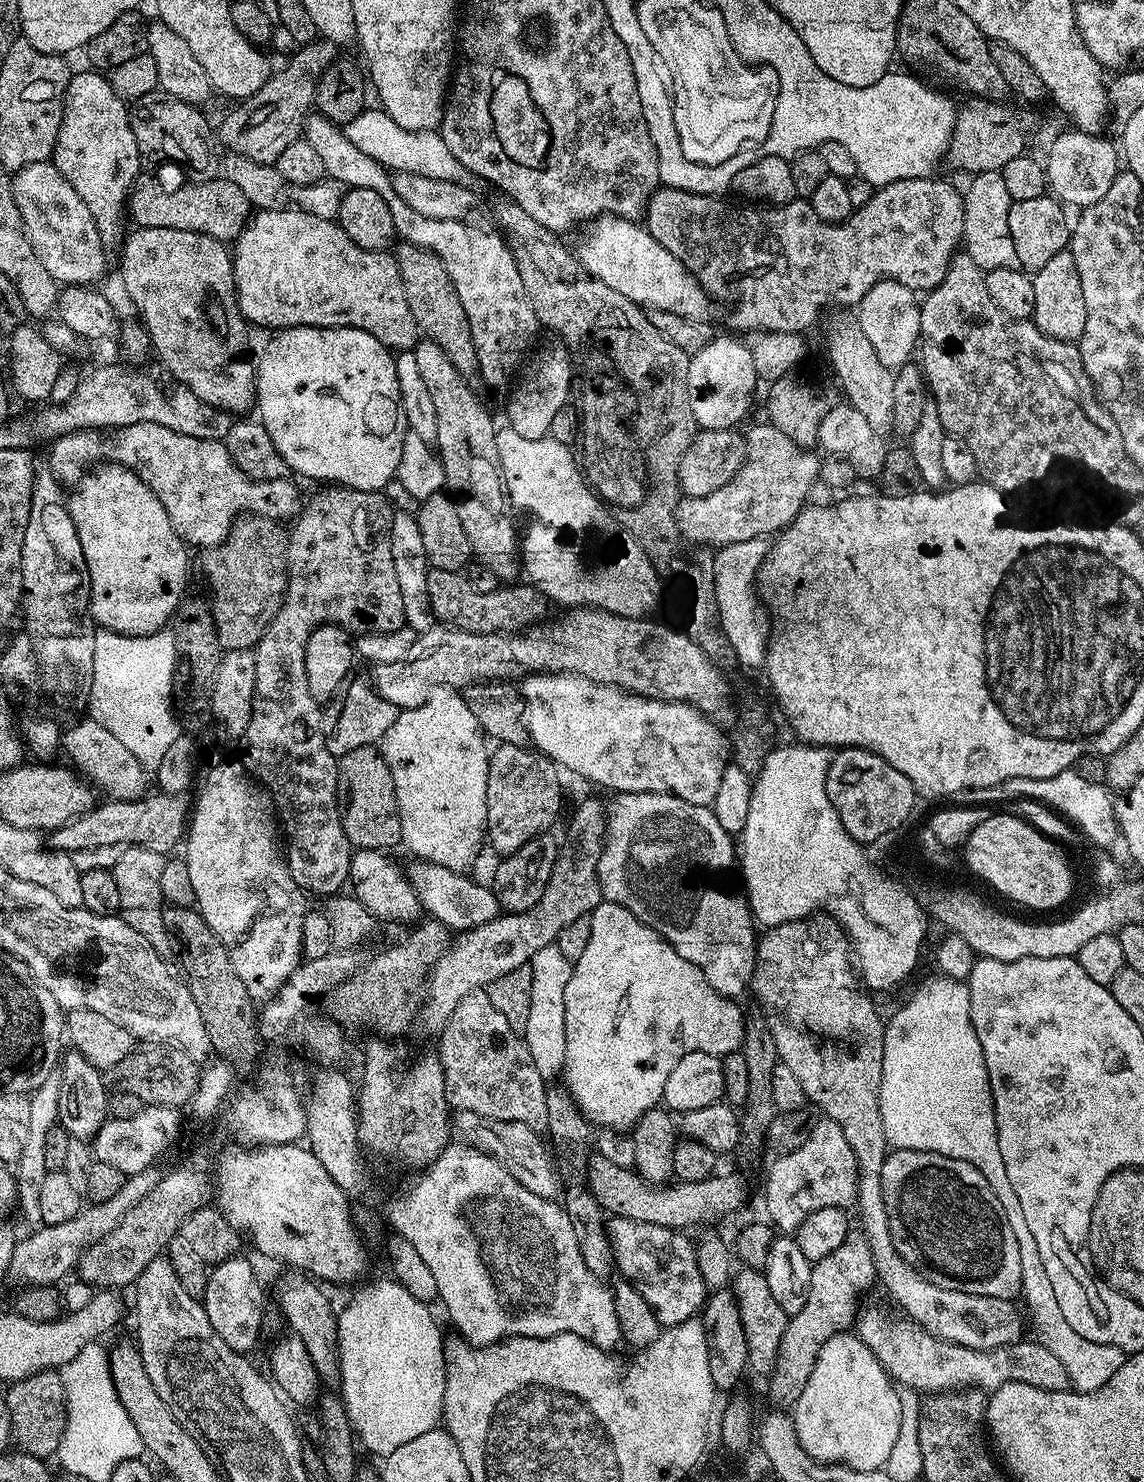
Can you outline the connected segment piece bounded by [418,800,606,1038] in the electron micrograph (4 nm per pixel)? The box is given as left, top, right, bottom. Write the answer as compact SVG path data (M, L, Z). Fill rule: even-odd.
M582 801L568 828L568 845L565 848L563 845L556 853L552 877L546 882L542 898L538 898L530 910L501 914L485 925L461 931L440 955L430 977L432 997L423 1001L418 1012L418 1028L420 1024L426 1035L439 1037L450 1014L466 994L487 989L494 978L502 978L502 974L510 974L510 970L525 967L542 946L554 944L558 934L562 934L570 922L591 914L602 903L596 867L604 849L605 835L605 801Z

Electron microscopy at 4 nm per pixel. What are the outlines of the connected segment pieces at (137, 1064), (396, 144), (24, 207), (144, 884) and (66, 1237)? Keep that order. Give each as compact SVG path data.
M137 1043L118 1066L110 1066L103 1073L104 1082L112 1092L135 1094L146 1106L179 1109L180 1104L191 1101L196 1087L200 1085L201 1069L188 1053L169 1044Z
M369 107L360 116L360 119L343 125L342 131L362 154L370 154L383 168L393 173L409 172L410 174L423 174L425 178L442 178L457 182L465 179L466 173L462 162L450 154L450 146L440 137L439 131L411 132L402 130L394 118L390 118L379 107Z
M43 160L21 168L12 176L12 189L14 190L14 202L18 202L18 214L22 214L28 240L34 246L42 266L46 266L46 270L50 270L50 274L56 279L57 285L95 285L95 280L104 272L106 246L90 214L90 206L86 206L86 202L78 198L78 190L74 190L70 182L66 182L63 174L56 169L55 163Z
M144 848L128 849L118 862L110 869L114 874L114 882L118 882L118 898L120 899L119 916L142 938L146 938L156 947L156 951L167 953L168 947L173 947L174 940L164 924L164 862L166 856Z
M151 1167L141 1172L131 1173L125 1179L122 1190L118 1190L118 1194L114 1194L114 1198L108 1198L101 1204L85 1207L77 1216L70 1218L70 1222L40 1226L32 1231L34 1233L25 1240L23 1237L17 1243L12 1255L11 1279L13 1281L21 1280L19 1283L24 1286L33 1284L52 1286L60 1282L56 1280L62 1279L71 1268L73 1271L79 1265L80 1255L92 1243L101 1240L106 1234L110 1234L114 1230L114 1226L118 1226L118 1222L122 1222L122 1218L126 1218L126 1214L130 1214L130 1210L134 1206L138 1206L138 1202L142 1202L142 1198L146 1198L146 1194L150 1194L150 1190L154 1190L154 1186L158 1186L161 1173L156 1171L155 1167Z

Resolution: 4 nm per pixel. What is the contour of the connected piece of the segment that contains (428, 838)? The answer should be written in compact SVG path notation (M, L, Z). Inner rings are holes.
M433 688L427 696L424 697L422 706L417 708L405 708L399 713L394 722L394 726L390 726L390 730L386 730L382 741L382 751L386 766L390 766L390 778L394 778L394 794L398 802L398 814L402 822L402 844L406 849L409 848L413 852L413 857L419 858L421 861L437 863L438 866L448 867L449 870L456 873L467 873L468 867L476 860L476 855L480 852L480 843L483 845L486 840L486 778L488 777L488 757L490 755L489 745L484 745L486 734L480 729L479 718L472 713L472 706L464 699L463 695L454 688Z

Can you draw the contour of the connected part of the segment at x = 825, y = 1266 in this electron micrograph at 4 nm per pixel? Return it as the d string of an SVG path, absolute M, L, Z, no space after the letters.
M858 1230L849 1231L846 1242L838 1246L833 1254L813 1263L811 1272L810 1294L806 1298L806 1304L802 1311L789 1317L786 1332L782 1336L782 1346L776 1355L776 1369L770 1373L772 1380L768 1384L768 1396L773 1400L775 1407L780 1410L788 1410L795 1405L796 1400L806 1390L806 1382L816 1365L818 1354L822 1346L838 1333L847 1332L855 1325L855 1319L859 1313L858 1296L864 1293L868 1286L875 1283L876 1267L873 1262L873 1254L870 1252L869 1242Z

